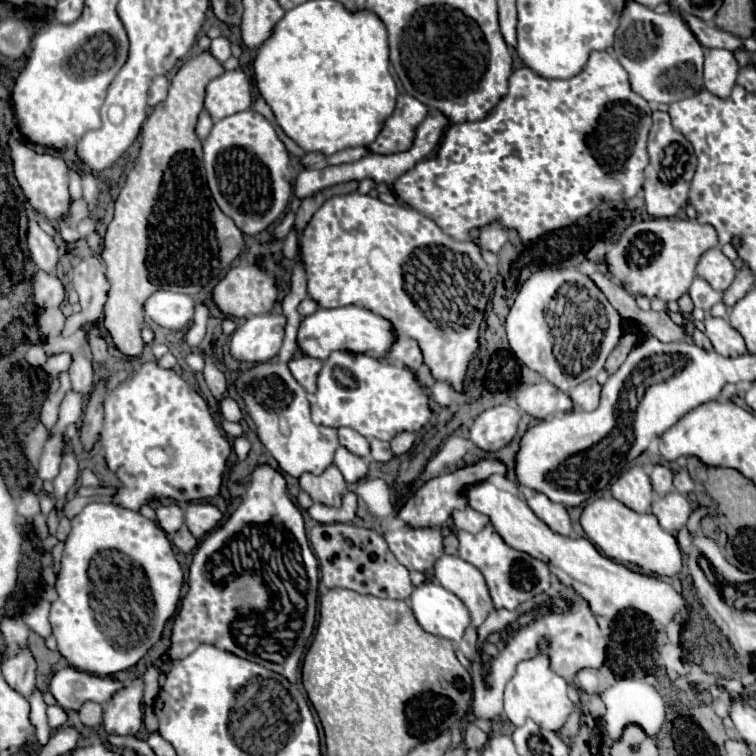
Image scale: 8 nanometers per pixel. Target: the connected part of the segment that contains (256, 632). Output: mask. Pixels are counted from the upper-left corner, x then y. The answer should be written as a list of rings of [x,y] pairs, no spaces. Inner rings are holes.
[[[260,465],[252,473],[252,481],[242,495],[240,507],[222,527],[214,529],[198,545],[192,557],[188,593],[182,599],[180,611],[172,625],[172,647],[168,651],[170,661],[184,659],[198,645],[210,643],[248,661],[256,661],[258,665],[264,665],[294,683],[300,659],[314,631],[316,599],[318,561],[306,539],[304,517],[286,495],[284,477],[268,465]]]

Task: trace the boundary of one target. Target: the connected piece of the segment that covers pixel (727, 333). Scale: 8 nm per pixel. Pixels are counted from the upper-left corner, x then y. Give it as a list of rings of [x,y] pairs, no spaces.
[[[706,315],[704,325],[706,325],[708,339],[712,341],[714,349],[720,355],[724,355],[724,357],[740,357],[740,355],[744,355],[748,351],[746,345],[744,345],[744,339],[740,337],[740,333],[736,329],[732,329],[732,325],[726,319]]]

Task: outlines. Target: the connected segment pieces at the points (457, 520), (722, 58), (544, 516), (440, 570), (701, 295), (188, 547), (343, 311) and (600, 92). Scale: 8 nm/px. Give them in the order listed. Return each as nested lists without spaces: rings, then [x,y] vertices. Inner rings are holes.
[[[466,507],[462,511],[454,511],[452,521],[454,521],[456,529],[464,529],[468,533],[478,533],[488,523],[488,517],[484,517],[482,513],[476,513],[472,507]]]
[[[708,49],[704,59],[704,87],[718,95],[728,97],[736,85],[738,63],[728,49]]]
[[[530,493],[526,503],[552,531],[560,535],[572,535],[570,517],[564,505],[550,501],[548,497],[544,497],[544,493]]]
[[[442,555],[436,559],[434,581],[452,591],[468,607],[474,627],[480,627],[494,609],[482,573],[458,555]]]
[[[700,277],[694,279],[694,283],[692,283],[692,287],[690,287],[688,293],[690,293],[694,305],[700,307],[700,309],[704,309],[704,311],[710,311],[710,307],[716,305],[716,303],[722,299],[722,293],[716,291],[716,289],[712,289],[712,287],[710,287],[704,279],[700,279]]]
[[[182,527],[180,531],[176,531],[176,533],[172,535],[172,543],[174,543],[180,551],[184,551],[184,553],[192,553],[192,551],[196,549],[196,545],[198,545],[198,541],[192,537],[192,533],[188,533],[186,527]]]
[[[356,305],[338,307],[338,309],[318,309],[316,313],[302,319],[300,329],[298,329],[300,349],[306,355],[316,357],[320,361],[324,361],[330,355],[330,351],[338,351],[338,349],[384,359],[388,355],[388,349],[392,347],[392,341],[398,341],[398,339],[400,337],[396,337],[396,333],[392,333],[390,321],[384,321],[384,317],[380,317],[368,309],[356,307]]]
[[[606,51],[590,53],[586,67],[570,79],[546,79],[528,67],[520,67],[508,79],[508,93],[500,99],[500,103],[484,119],[472,121],[472,123],[460,123],[460,125],[452,123],[442,137],[442,143],[436,151],[436,159],[432,161],[432,157],[428,157],[424,161],[418,161],[408,173],[398,177],[398,181],[394,183],[394,191],[400,201],[408,203],[416,211],[420,211],[426,217],[430,217],[432,221],[436,221],[436,225],[444,233],[448,233],[450,237],[454,237],[458,241],[466,241],[470,229],[482,229],[482,227],[498,221],[504,229],[514,229],[524,243],[535,242],[556,229],[576,223],[584,215],[590,215],[602,201],[624,201],[624,199],[632,199],[634,195],[638,195],[642,189],[642,183],[644,183],[644,167],[648,165],[646,139],[648,139],[650,127],[652,127],[652,109],[650,109],[648,101],[630,89],[628,73]]]

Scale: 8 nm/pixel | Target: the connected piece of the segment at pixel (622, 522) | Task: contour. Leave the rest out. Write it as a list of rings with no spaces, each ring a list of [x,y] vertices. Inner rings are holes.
[[[600,497],[584,505],[580,525],[586,537],[618,563],[638,565],[644,573],[660,577],[674,577],[682,569],[682,553],[678,549],[676,537],[664,531],[652,513],[636,513],[614,497],[610,499]]]

